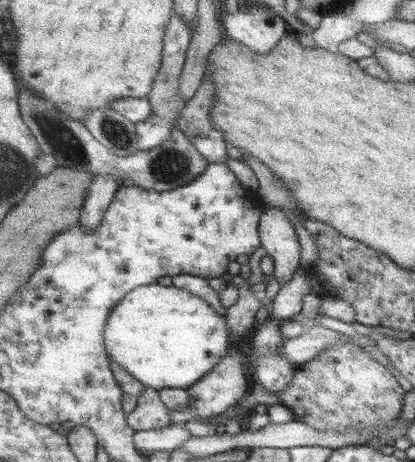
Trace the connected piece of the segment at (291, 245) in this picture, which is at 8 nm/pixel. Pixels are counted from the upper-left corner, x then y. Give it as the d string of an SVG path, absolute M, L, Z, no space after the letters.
M269 205L261 215L263 248L274 258L274 276L285 286L301 267L301 244L291 218L283 209Z

